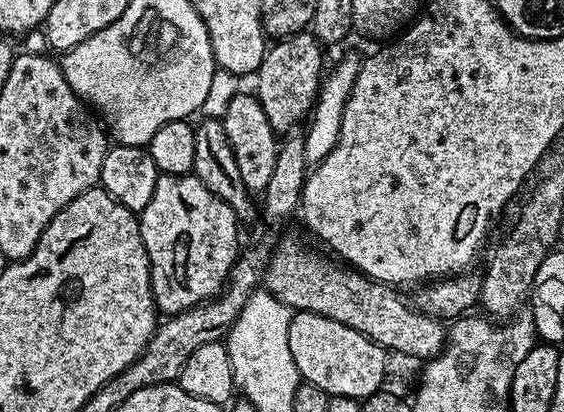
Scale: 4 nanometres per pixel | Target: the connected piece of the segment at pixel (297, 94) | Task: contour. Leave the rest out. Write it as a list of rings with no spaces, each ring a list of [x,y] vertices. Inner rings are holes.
[[[308,30],[275,39],[269,45],[256,73],[256,95],[264,114],[268,114],[274,133],[281,134],[289,128],[299,127],[311,115],[324,76],[322,52],[323,45]]]

